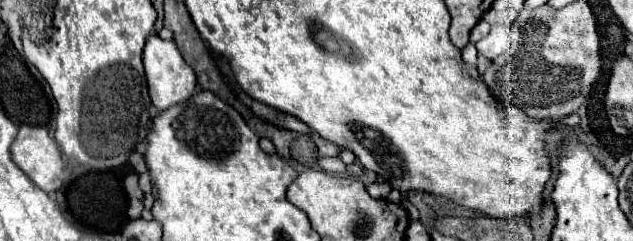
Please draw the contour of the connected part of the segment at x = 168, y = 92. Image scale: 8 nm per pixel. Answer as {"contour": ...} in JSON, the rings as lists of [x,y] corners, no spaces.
{"contour":[[[152,33],[146,41],[144,47],[144,69],[146,69],[146,77],[148,77],[148,91],[150,91],[150,99],[158,109],[168,109],[172,105],[184,103],[188,101],[194,93],[196,93],[196,73],[190,65],[186,65],[182,53],[178,51],[174,41],[164,41],[160,39],[156,33]]]}

